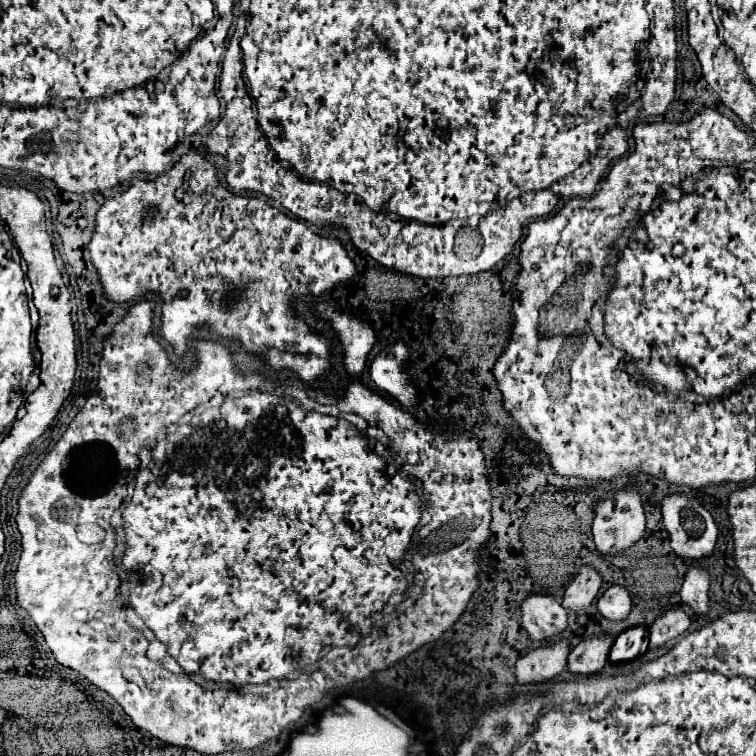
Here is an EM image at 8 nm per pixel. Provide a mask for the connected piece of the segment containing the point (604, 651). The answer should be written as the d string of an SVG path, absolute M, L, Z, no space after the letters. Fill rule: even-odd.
M595 636L583 640L579 646L575 646L567 658L567 668L571 674L599 674L609 656L609 648L613 644L613 638L609 636Z

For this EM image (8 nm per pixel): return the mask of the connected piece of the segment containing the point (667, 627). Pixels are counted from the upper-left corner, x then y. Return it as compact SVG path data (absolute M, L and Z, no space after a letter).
M683 608L677 610L667 610L661 618L657 618L657 622L649 628L649 642L653 648L661 648L663 644L667 644L669 640L679 638L681 634L687 632L691 620L689 616L683 612Z

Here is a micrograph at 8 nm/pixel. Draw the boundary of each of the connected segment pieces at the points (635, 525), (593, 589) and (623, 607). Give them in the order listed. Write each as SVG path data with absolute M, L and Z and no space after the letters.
M627 486L625 490L617 492L611 500L603 500L595 506L595 520L593 520L593 536L595 546L601 556L615 556L625 548L631 548L643 538L645 532L645 514L641 506L641 498L635 488Z
M583 566L575 576L575 580L565 590L561 606L573 616L589 616L589 608L599 592L599 586L601 576L593 568Z
M611 586L599 598L597 608L605 620L623 622L631 612L631 598L623 586Z

